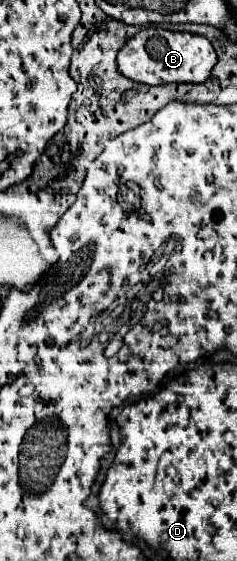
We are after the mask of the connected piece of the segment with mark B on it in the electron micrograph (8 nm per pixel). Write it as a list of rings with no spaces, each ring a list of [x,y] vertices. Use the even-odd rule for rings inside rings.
[[[142,29],[118,53],[118,71],[138,83],[204,83],[216,65],[216,51],[212,43],[194,33],[174,33],[166,29]]]

